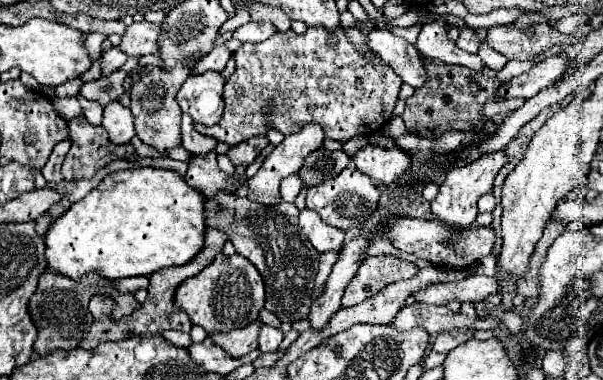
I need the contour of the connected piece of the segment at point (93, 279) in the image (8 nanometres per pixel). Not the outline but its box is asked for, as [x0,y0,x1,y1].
[30,271,110,357]

